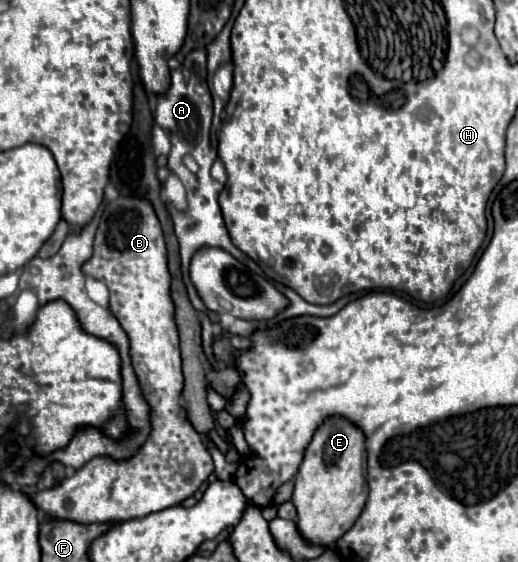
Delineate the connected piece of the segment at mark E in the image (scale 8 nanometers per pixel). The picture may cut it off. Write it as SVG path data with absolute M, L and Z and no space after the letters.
M328 417L306 447L294 485L292 503L298 509L296 523L302 537L310 543L334 545L354 525L368 497L364 433L344 417Z

